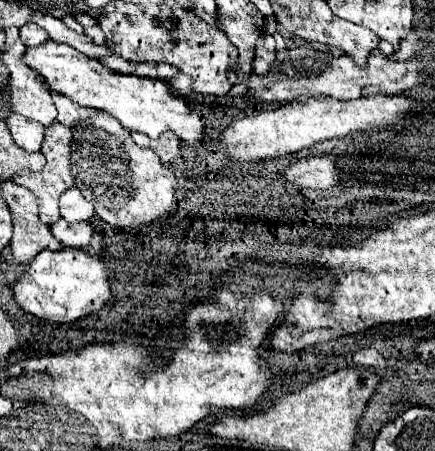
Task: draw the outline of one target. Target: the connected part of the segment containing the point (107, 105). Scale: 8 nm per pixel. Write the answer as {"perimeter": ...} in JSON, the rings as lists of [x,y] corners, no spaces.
{"perimeter":[[[53,40],[27,48],[21,60],[39,76],[43,76],[43,80],[53,92],[67,96],[71,102],[83,108],[95,108],[115,116],[129,132],[137,130],[147,134],[149,138],[157,138],[161,132],[173,130],[181,140],[191,146],[197,146],[199,138],[203,136],[205,120],[199,116],[199,110],[189,106],[175,92],[171,92],[171,88],[163,80],[115,74],[99,60],[87,58],[73,46]]]}

